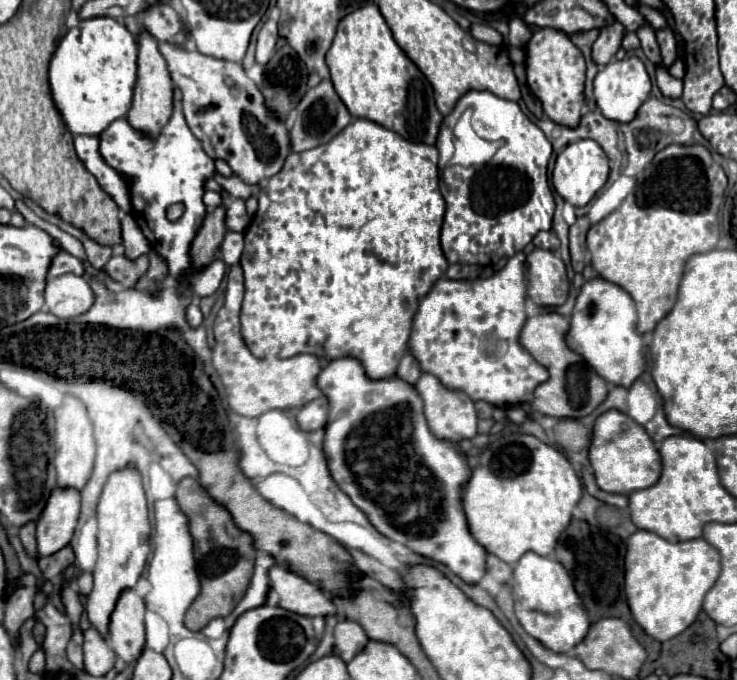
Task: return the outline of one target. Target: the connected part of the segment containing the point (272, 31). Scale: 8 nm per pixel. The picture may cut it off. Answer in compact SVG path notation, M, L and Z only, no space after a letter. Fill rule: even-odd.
M268 20L260 34L258 34L258 46L256 46L256 62L266 66L274 52L276 52L276 40L278 40L278 24L274 20Z

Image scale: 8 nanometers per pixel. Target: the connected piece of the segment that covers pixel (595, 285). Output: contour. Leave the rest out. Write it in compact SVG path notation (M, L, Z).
M592 278L582 286L576 298L566 344L578 352L608 384L630 388L644 372L644 346L642 336L636 332L636 320L636 306L628 292L602 278Z

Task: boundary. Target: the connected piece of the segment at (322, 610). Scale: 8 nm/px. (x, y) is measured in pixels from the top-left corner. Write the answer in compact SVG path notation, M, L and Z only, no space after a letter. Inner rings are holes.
M275 564L269 570L270 589L266 604L282 606L284 610L302 616L328 616L336 614L332 600L312 582L300 578L291 570Z

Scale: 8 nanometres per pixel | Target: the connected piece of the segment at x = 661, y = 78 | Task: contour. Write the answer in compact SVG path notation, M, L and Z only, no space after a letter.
M662 66L656 70L656 84L664 96L670 96L670 98L682 96L682 80L670 76L668 70L664 70Z

